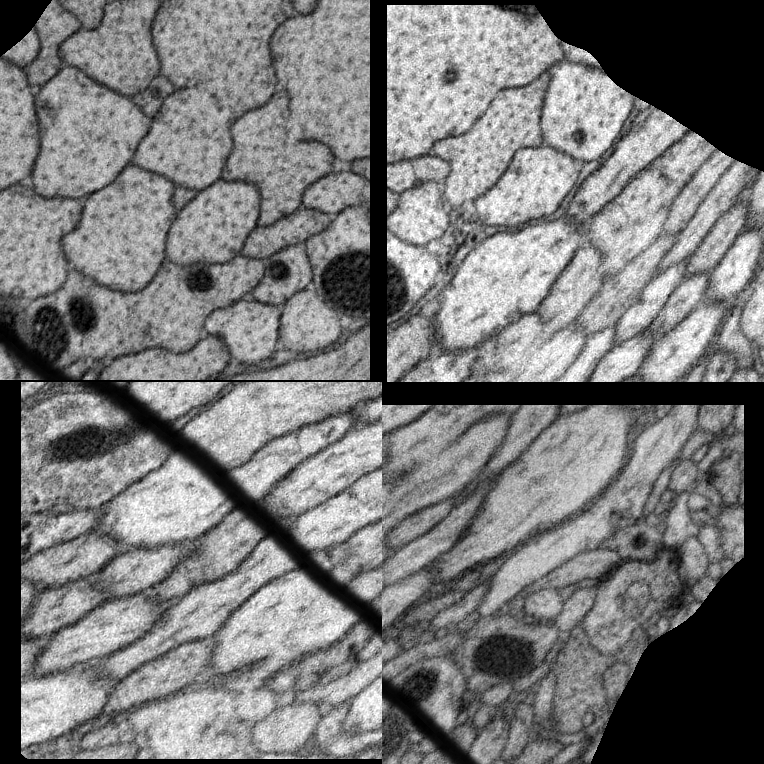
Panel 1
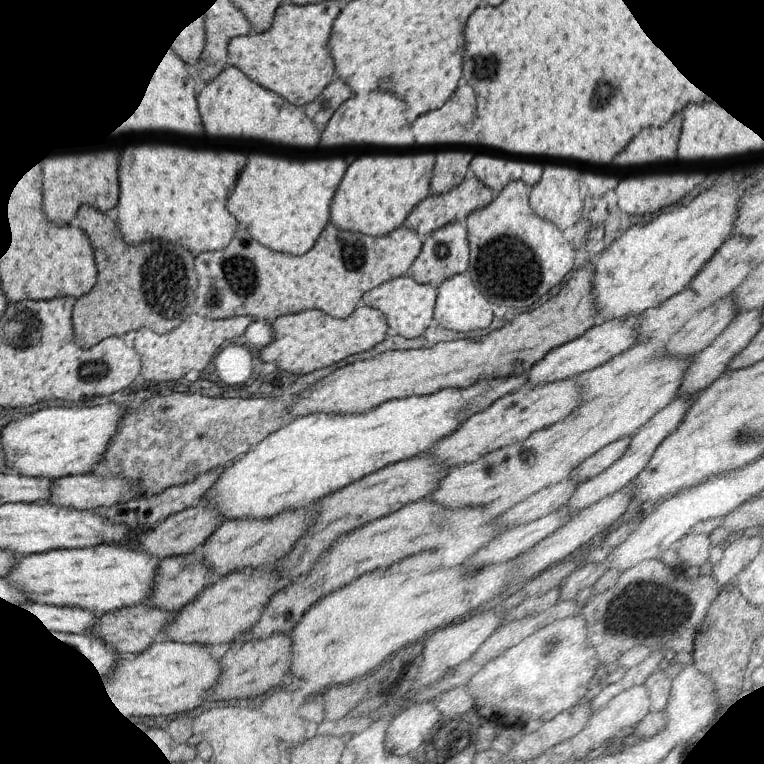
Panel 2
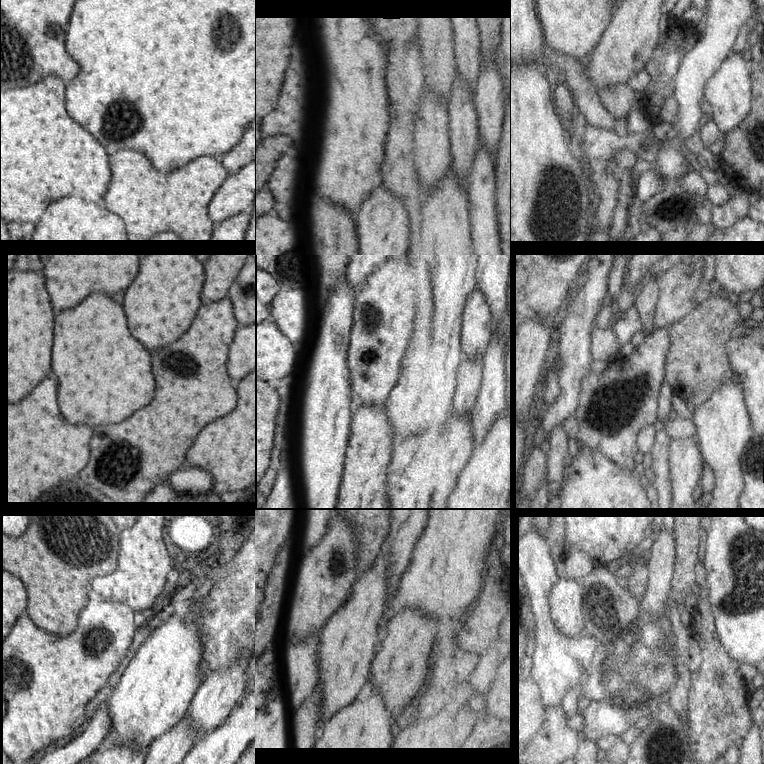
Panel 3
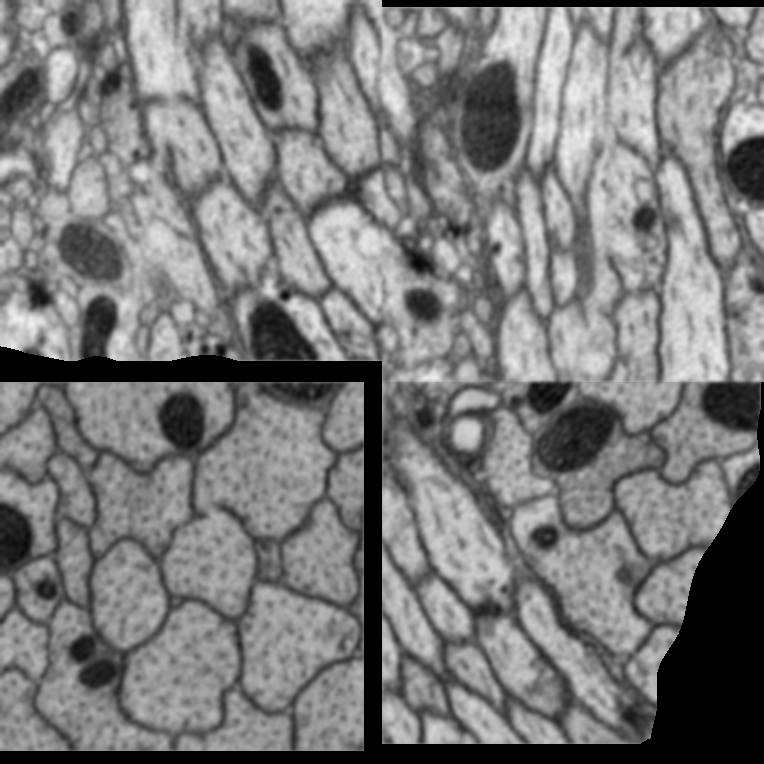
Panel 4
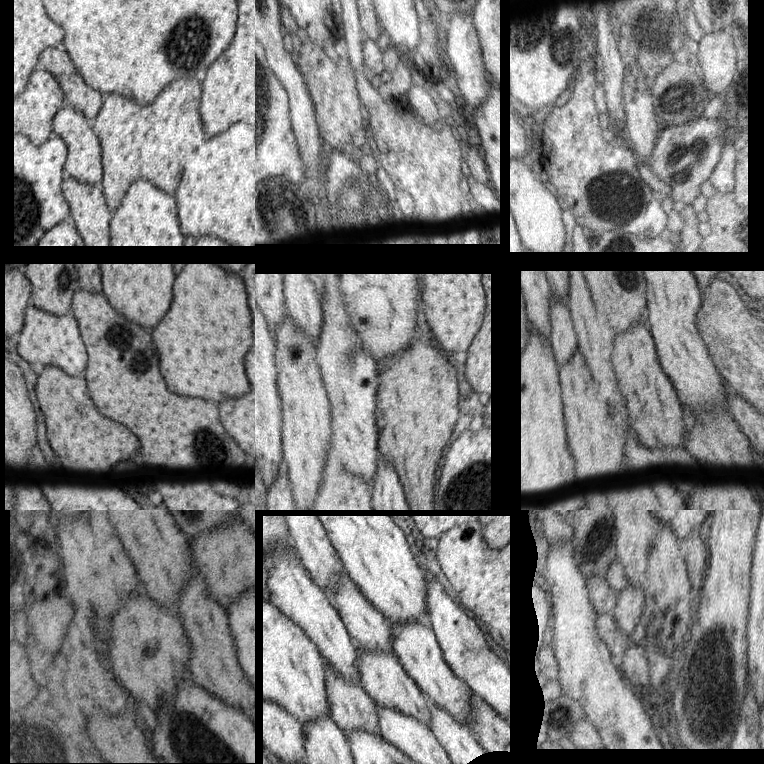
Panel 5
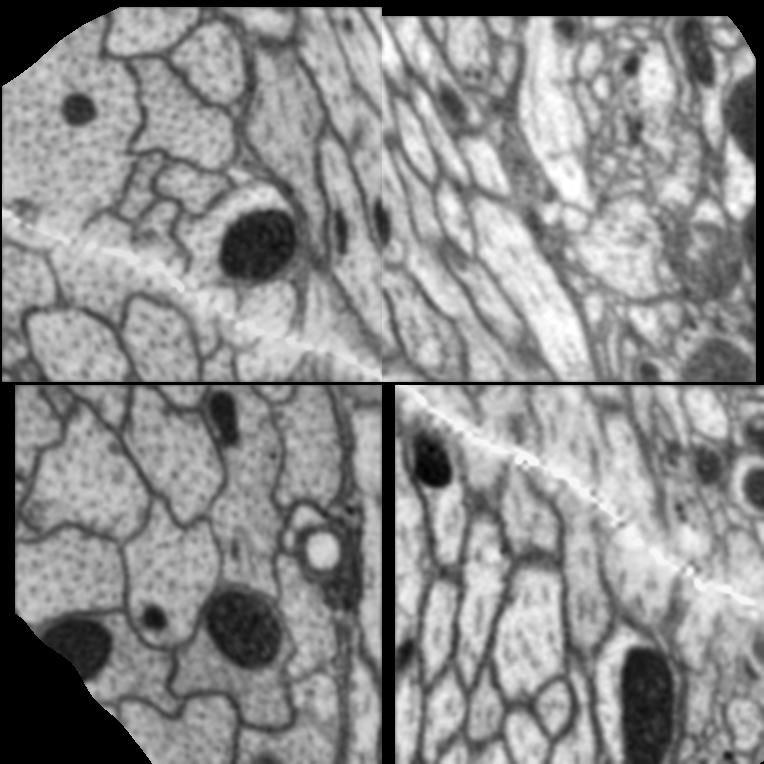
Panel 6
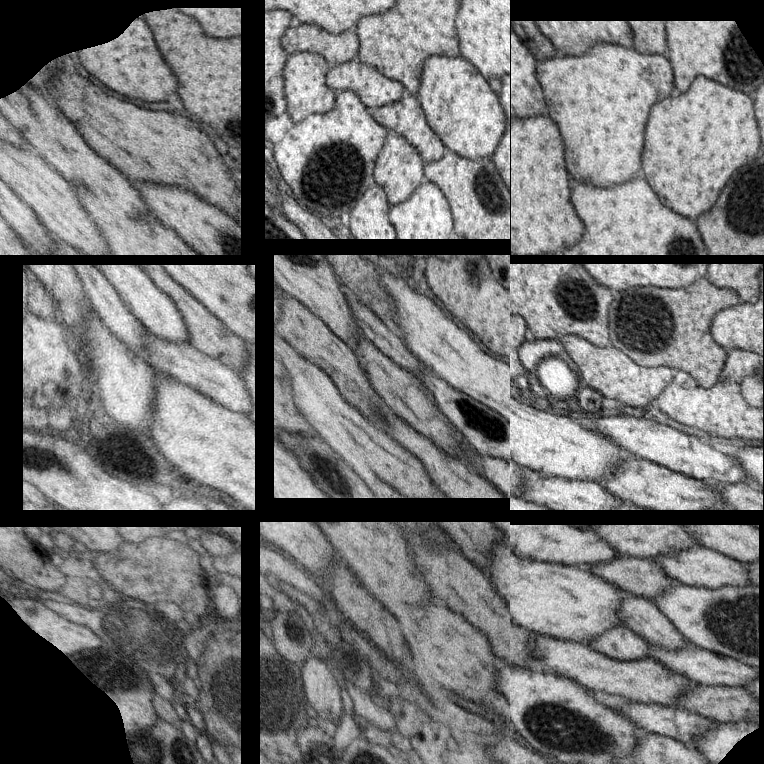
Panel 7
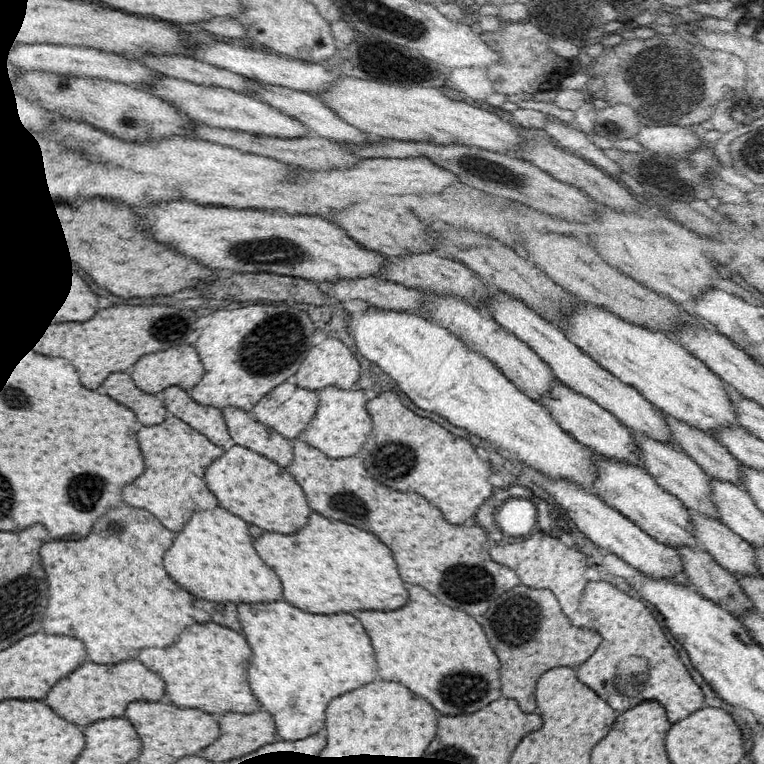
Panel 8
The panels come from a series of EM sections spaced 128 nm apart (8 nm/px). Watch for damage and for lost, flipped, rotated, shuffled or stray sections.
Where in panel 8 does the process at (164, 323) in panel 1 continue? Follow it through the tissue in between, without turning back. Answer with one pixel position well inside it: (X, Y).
(451, 562)

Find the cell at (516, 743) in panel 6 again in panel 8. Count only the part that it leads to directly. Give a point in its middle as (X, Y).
(753, 452)

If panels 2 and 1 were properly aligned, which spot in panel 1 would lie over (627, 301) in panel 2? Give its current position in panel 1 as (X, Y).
(501, 305)

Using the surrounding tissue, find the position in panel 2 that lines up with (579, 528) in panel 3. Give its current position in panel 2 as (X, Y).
(498, 672)

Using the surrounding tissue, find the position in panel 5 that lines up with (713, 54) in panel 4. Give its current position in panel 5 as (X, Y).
(436, 400)

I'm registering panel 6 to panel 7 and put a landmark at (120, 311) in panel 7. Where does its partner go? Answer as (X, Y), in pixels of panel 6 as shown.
(419, 98)

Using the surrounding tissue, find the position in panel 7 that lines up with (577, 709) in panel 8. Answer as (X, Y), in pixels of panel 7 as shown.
(756, 331)

